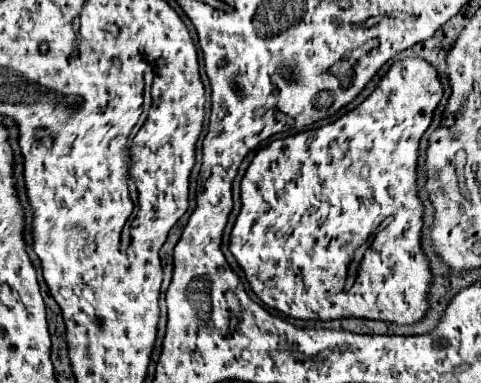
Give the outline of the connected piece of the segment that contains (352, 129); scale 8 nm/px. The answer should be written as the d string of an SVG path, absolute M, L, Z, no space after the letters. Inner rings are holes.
M419 57L401 59L389 67L373 93L353 111L329 125L273 139L255 153L241 181L241 211L231 229L229 251L253 293L267 307L295 319L331 321L365 317L399 325L411 325L427 313L431 268L421 250L424 223L415 189L415 167L419 137L429 127L441 93L437 71L427 61ZM385 217L393 219L375 235L371 247L365 247L357 272L352 274L355 283L345 290L345 271L353 249L363 245Z

